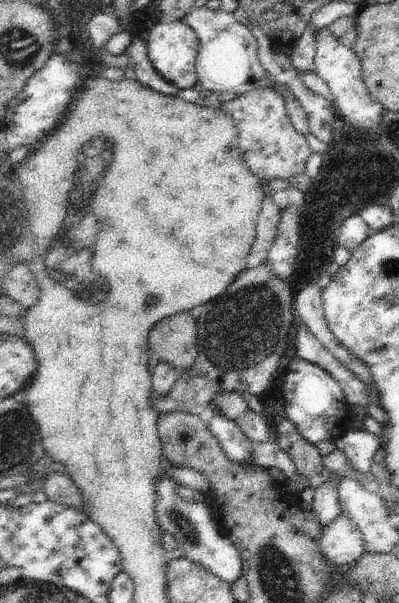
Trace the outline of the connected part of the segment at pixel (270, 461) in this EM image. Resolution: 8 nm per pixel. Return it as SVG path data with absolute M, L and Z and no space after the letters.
M277 441L262 442L257 446L249 461L259 467L279 468L287 477L293 479L297 475L298 468L292 456L278 444Z

